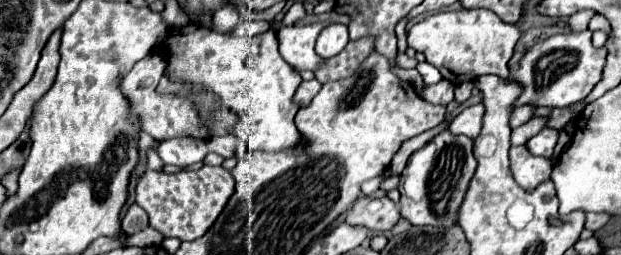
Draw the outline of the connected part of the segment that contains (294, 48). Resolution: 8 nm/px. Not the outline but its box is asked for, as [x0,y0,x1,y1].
[277,22,329,70]

